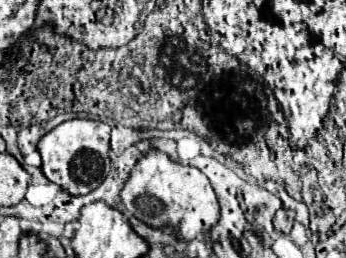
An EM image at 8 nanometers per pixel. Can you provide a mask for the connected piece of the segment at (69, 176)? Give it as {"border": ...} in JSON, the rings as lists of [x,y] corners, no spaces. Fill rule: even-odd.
{"border":[[[90,119],[64,121],[40,139],[38,151],[42,155],[42,171],[52,183],[60,185],[70,195],[86,195],[108,177],[110,125]]]}

